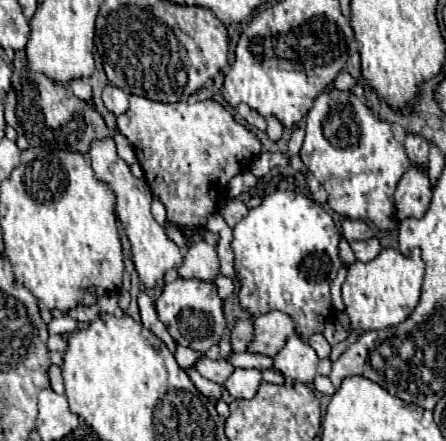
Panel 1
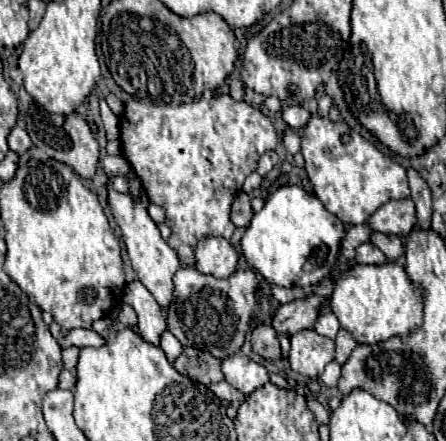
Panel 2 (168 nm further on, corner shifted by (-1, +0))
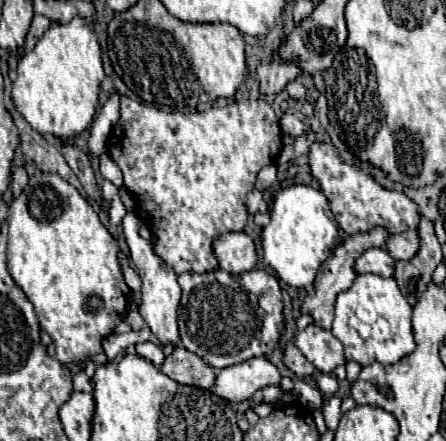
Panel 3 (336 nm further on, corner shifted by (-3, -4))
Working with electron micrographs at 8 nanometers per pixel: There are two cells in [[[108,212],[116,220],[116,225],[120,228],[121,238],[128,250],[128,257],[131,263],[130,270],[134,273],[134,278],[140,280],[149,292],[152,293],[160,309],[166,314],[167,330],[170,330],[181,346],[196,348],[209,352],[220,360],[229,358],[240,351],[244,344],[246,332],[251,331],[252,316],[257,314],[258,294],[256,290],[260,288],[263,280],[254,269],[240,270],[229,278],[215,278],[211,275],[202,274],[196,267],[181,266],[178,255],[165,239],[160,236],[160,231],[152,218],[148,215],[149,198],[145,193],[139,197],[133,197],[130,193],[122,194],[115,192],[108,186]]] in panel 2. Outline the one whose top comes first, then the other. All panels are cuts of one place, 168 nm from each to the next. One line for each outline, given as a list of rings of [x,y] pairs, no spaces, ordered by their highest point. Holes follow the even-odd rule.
[[[108,186],[108,212],[116,220],[116,225],[120,228],[121,238],[128,250],[128,257],[131,263],[130,270],[134,273],[134,278],[140,280],[149,292],[152,293],[160,309],[167,311],[171,306],[174,297],[173,277],[180,269],[181,262],[178,255],[165,239],[160,236],[160,231],[152,218],[148,215],[149,198],[145,193],[139,197],[133,197],[130,193],[122,194],[115,192]]]
[[[181,266],[175,272],[173,277],[174,297],[171,306],[167,308],[166,321],[167,330],[170,330],[177,341],[180,341],[181,346],[196,348],[197,350],[204,350],[209,352],[220,360],[229,358],[240,351],[244,344],[246,332],[251,331],[252,316],[257,314],[258,310],[258,294],[256,290],[260,288],[263,280],[254,269],[240,270],[229,278],[215,278],[211,275],[202,274],[196,267]]]

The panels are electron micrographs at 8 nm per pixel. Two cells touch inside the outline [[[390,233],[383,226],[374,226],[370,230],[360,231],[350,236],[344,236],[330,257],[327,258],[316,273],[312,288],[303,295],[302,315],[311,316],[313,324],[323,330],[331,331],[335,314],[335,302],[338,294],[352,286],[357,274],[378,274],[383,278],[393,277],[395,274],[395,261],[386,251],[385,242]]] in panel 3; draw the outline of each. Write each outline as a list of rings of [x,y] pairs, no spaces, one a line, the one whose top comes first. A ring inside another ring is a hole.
[[[374,226],[370,230],[360,231],[350,236],[344,236],[341,243],[337,246],[330,257],[327,258],[316,273],[312,288],[303,295],[302,299],[302,315],[311,316],[314,320],[313,324],[321,327],[323,330],[331,331],[331,325],[335,314],[335,302],[338,294],[348,290],[352,286],[357,273],[354,268],[354,263],[362,253],[369,248],[385,247],[387,238],[390,233],[383,226]]]
[[[369,248],[354,263],[357,274],[378,274],[383,278],[393,277],[395,261],[385,248]]]

